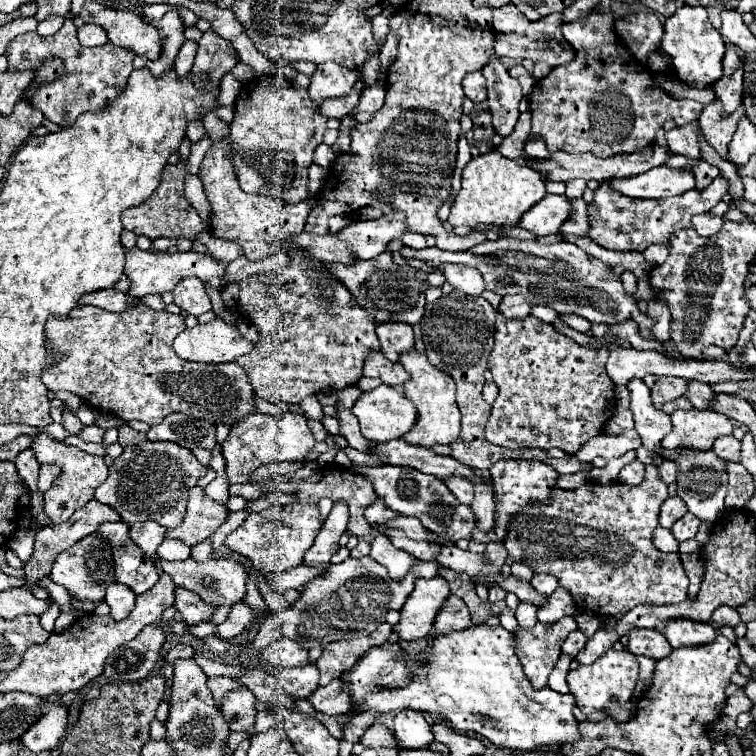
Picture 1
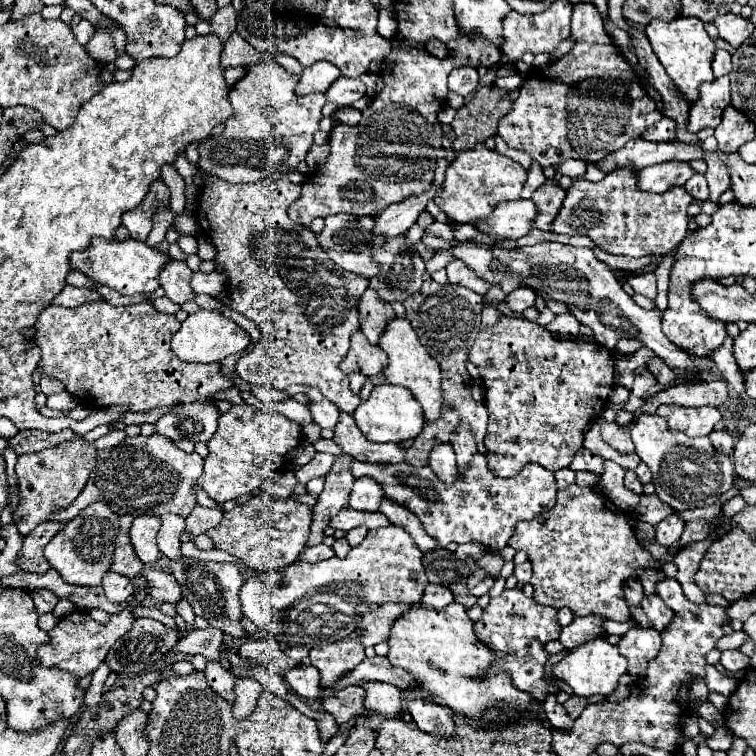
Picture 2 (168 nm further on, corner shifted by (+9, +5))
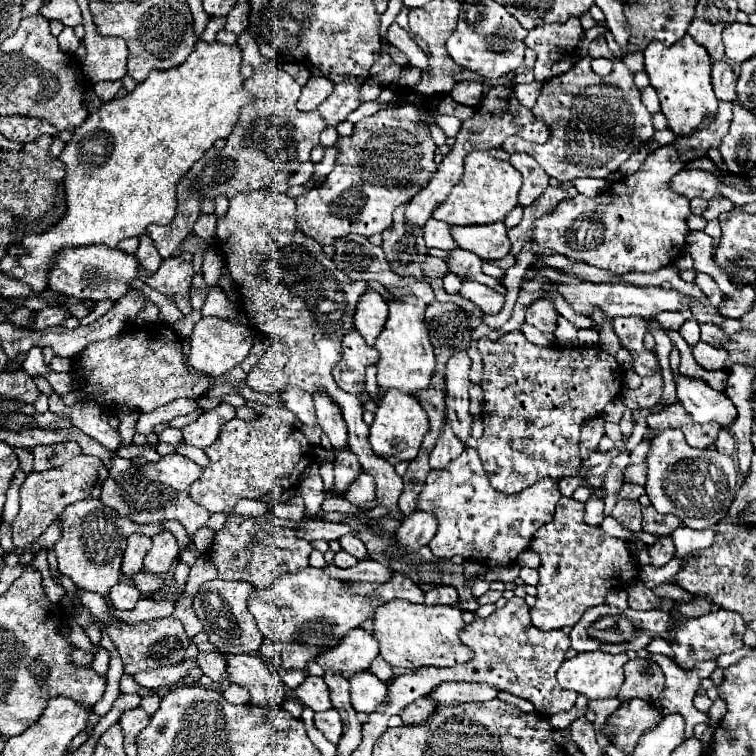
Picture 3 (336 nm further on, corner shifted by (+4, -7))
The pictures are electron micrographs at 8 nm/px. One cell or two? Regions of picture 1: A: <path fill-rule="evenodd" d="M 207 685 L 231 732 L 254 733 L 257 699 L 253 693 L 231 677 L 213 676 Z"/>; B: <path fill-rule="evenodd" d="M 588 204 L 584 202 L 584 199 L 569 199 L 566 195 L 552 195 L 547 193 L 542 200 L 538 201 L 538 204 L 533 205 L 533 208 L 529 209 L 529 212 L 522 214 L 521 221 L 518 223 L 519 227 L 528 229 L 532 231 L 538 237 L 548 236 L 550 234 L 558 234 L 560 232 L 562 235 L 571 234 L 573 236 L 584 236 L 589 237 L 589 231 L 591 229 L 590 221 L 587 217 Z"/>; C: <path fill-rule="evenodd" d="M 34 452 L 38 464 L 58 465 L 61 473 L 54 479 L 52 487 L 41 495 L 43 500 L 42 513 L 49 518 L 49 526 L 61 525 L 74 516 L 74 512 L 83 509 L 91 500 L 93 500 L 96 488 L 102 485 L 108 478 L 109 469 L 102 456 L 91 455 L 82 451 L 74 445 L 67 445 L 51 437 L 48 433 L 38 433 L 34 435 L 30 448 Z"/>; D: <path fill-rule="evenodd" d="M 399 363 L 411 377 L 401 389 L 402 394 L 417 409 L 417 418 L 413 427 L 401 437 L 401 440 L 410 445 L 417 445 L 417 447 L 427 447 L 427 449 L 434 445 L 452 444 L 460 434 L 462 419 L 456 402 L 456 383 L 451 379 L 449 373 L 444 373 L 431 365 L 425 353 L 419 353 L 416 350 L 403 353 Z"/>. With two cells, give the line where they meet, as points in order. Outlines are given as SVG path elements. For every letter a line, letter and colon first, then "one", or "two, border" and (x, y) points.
A: two, border (242, 685), (240, 688), (231, 690), (223, 698), (221, 709)
B: two, border (571, 200), (572, 212), (559, 228), (560, 231)
C: one
D: one

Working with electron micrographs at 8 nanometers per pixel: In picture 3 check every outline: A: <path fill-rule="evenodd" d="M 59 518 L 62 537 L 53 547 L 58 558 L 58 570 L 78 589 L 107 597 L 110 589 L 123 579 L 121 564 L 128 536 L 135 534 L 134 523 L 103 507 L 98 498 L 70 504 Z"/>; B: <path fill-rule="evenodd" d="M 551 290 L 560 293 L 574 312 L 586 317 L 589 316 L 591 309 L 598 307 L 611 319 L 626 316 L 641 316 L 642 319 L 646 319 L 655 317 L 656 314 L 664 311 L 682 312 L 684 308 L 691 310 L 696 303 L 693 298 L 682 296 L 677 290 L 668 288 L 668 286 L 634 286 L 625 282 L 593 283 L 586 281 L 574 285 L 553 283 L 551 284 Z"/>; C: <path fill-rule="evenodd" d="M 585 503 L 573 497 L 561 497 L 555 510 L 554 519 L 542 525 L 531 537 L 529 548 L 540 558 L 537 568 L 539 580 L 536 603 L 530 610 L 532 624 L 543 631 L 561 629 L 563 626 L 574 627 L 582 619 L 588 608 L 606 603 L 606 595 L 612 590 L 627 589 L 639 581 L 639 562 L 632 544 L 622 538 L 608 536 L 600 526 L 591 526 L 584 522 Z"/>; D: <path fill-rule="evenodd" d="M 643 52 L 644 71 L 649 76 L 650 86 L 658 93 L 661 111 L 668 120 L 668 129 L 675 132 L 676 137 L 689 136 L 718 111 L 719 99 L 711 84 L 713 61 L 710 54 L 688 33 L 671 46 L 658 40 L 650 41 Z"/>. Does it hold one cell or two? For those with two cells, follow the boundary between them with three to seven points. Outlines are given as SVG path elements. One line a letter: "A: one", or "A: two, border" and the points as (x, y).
A: one
B: one
C: one
D: one

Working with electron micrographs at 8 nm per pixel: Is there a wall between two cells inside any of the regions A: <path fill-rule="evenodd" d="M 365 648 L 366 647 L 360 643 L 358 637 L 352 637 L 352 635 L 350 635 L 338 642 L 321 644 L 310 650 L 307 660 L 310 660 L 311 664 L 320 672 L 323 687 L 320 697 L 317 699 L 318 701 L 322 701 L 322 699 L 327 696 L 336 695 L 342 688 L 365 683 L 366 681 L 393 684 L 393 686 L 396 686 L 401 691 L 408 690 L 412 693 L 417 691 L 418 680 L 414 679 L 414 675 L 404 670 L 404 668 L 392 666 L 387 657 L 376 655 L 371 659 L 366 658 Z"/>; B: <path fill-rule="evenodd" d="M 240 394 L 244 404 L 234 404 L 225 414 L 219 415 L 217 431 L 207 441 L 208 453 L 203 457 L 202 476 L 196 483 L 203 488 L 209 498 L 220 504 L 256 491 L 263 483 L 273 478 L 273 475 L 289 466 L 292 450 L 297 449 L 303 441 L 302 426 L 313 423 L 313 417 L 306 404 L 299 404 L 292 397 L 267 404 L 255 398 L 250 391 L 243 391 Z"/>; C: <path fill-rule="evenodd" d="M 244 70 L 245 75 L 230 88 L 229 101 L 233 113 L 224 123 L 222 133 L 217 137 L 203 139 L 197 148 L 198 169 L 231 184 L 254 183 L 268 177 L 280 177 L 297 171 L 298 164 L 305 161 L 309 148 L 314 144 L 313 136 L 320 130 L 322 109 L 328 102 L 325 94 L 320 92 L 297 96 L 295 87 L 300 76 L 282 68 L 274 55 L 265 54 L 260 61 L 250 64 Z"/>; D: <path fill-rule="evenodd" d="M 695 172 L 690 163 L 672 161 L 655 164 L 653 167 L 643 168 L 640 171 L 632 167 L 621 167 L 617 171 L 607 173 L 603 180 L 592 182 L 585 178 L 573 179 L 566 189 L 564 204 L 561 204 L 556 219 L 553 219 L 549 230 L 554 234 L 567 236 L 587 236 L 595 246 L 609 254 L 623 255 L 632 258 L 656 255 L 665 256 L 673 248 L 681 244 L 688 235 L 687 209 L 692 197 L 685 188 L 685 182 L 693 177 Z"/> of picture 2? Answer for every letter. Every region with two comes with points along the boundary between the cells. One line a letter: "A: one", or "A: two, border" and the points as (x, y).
A: two, border (365, 656), (332, 687), (323, 688)
B: two, border (244, 404), (247, 403), (255, 406), (265, 412), (284, 414), (301, 427)
C: one
D: two, border (638, 171), (636, 184), (644, 191), (660, 193), (671, 186), (681, 187)

